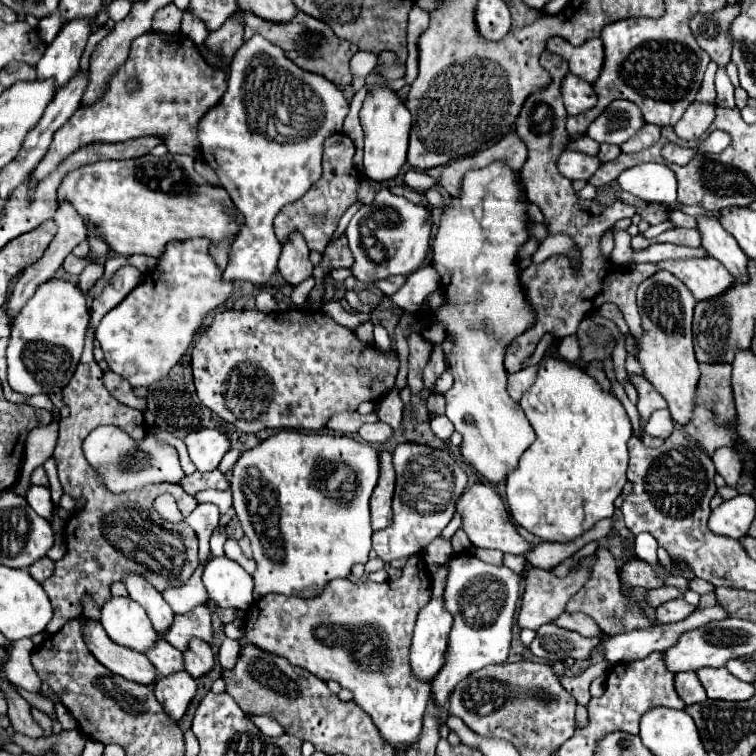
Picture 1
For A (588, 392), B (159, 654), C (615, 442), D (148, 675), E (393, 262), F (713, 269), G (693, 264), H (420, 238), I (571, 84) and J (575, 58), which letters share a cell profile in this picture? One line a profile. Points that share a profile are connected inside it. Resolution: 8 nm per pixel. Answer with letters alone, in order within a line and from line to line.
A C
B
D
E H
F G
I
J

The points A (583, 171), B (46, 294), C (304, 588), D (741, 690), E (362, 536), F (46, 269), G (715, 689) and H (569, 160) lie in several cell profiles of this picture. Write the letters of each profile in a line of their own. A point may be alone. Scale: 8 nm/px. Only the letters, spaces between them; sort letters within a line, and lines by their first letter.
A H
B
C E
D G
F

